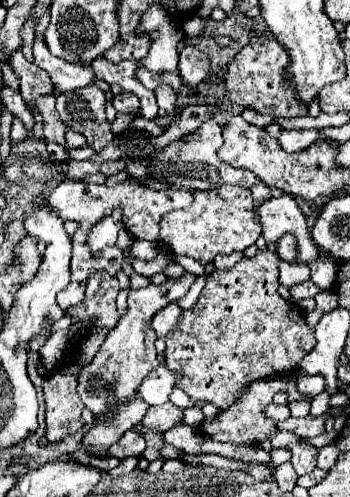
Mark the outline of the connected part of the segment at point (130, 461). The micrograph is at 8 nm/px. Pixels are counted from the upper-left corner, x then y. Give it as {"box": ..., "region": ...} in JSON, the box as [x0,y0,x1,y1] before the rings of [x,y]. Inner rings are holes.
{"box":[108,456,139,478],"region":[[[131,456],[123,459],[117,467],[109,470],[108,474],[111,477],[115,478],[129,474],[130,472],[134,471],[138,465],[138,459],[139,459],[138,457],[137,459],[135,457],[136,456]]]}

